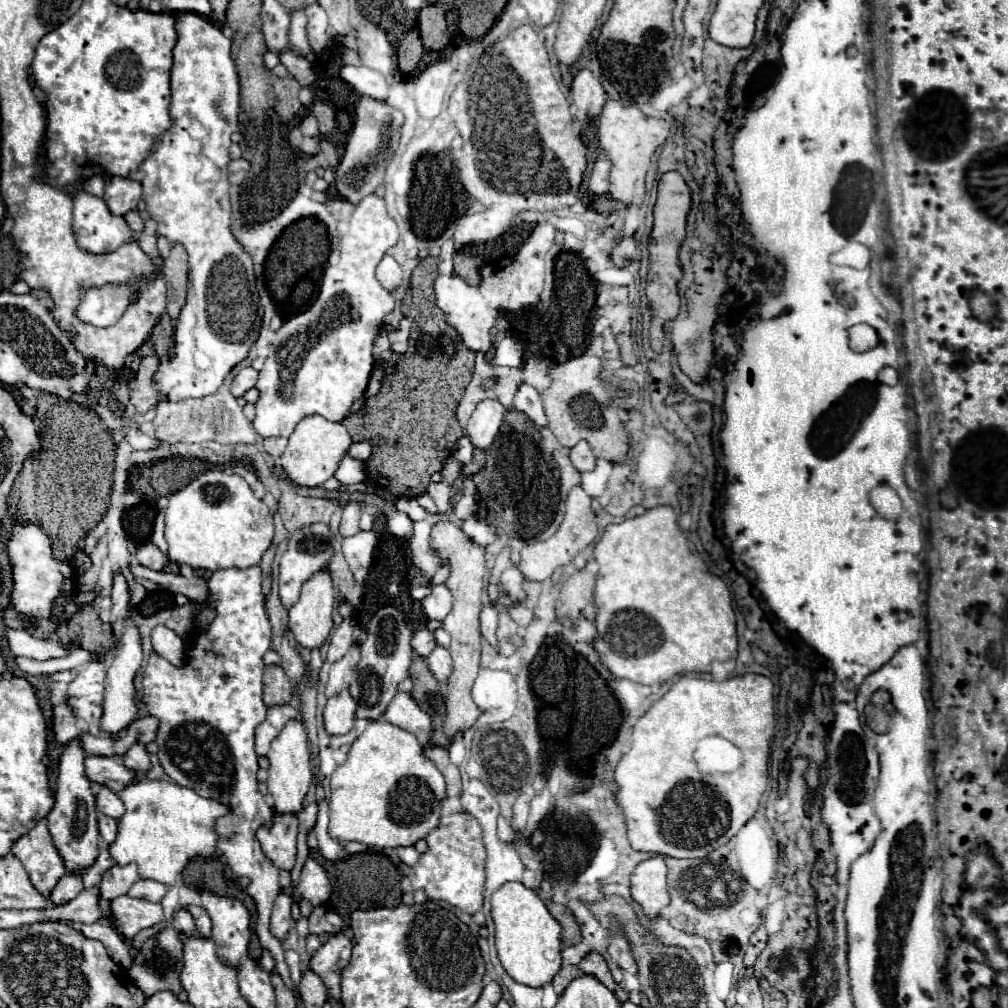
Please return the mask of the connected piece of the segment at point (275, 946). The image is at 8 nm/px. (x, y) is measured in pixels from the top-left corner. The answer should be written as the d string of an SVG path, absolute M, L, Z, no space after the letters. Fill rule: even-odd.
M255 565L251 569L221 569L211 575L207 581L207 607L215 609L215 619L199 629L197 633L189 635L187 643L187 659L181 667L171 665L167 659L157 655L155 651L149 655L149 663L143 673L143 703L147 707L147 713L159 721L155 743L159 747L157 757L165 773L183 787L193 789L195 793L203 797L217 799L221 803L227 803L231 807L231 815L221 817L215 825L215 831L219 833L219 849L225 855L227 865L233 869L237 877L247 877L247 895L255 901L257 907L257 935L265 949L271 951L277 965L275 971L283 977L285 985L295 991L295 985L289 977L287 963L283 959L283 945L269 933L269 915L273 909L273 901L279 895L279 869L275 869L263 855L261 845L255 837L259 829L267 829L273 821L273 809L269 805L269 799L259 791L257 781L257 755L255 755L255 729L265 721L267 705L263 701L263 655L271 645L271 623L265 609L265 595L263 595L263 573Z

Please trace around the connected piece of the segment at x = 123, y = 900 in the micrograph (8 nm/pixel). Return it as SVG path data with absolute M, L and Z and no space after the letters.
M123 895L111 901L111 915L117 931L127 939L133 939L141 929L147 929L165 921L161 903L133 899L129 895Z

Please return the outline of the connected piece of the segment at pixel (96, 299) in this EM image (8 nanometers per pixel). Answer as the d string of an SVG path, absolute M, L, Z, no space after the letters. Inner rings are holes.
M105 285L101 289L89 289L79 305L77 317L95 327L115 325L127 309L129 287Z

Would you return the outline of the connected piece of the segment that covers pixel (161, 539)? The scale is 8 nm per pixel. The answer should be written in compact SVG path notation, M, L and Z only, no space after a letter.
M159 509L159 515L155 519L155 527L153 527L153 537L151 541L167 555L167 541L165 541L165 509Z

